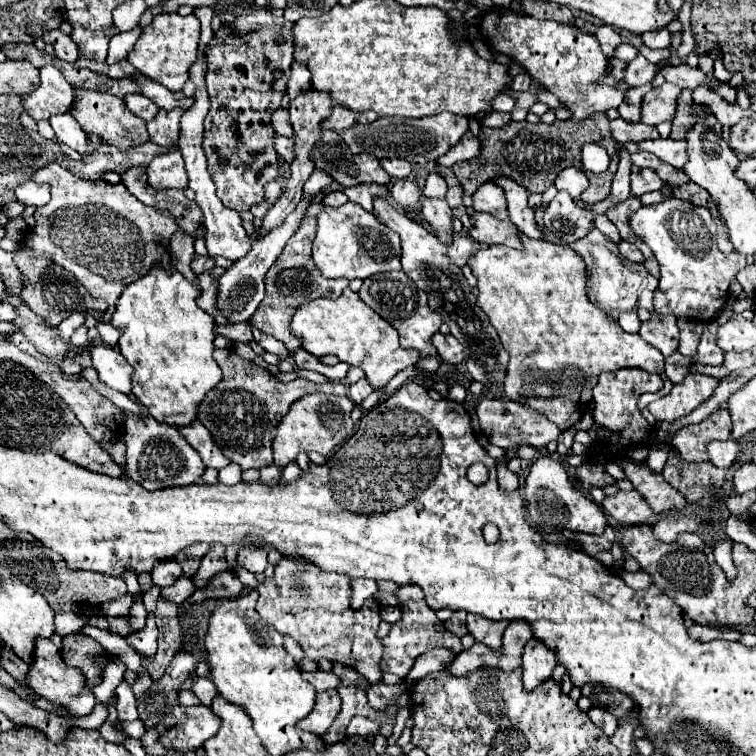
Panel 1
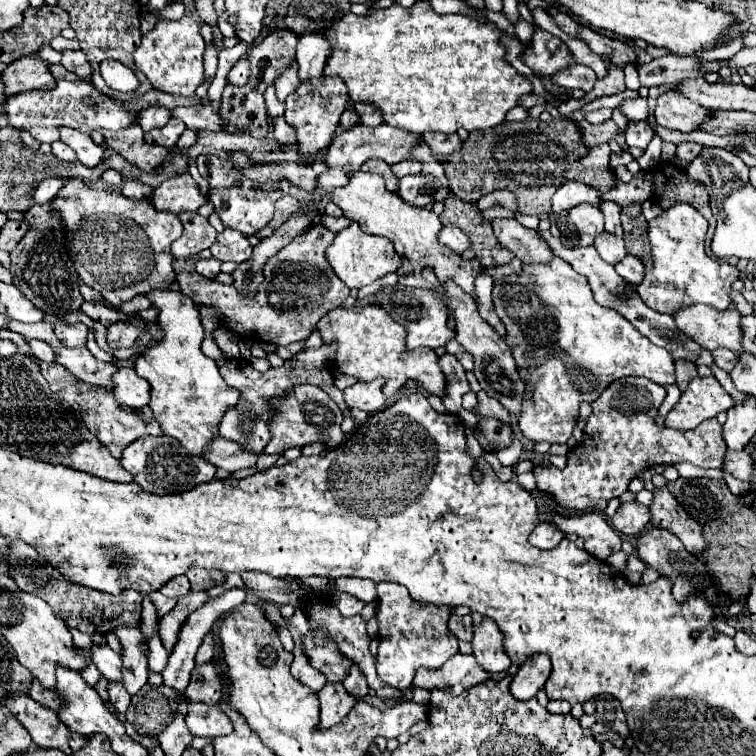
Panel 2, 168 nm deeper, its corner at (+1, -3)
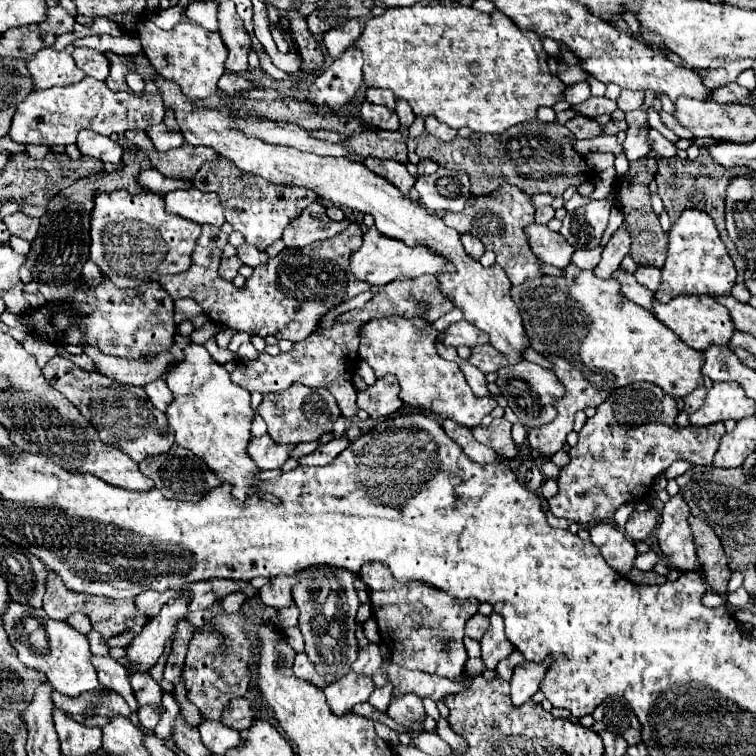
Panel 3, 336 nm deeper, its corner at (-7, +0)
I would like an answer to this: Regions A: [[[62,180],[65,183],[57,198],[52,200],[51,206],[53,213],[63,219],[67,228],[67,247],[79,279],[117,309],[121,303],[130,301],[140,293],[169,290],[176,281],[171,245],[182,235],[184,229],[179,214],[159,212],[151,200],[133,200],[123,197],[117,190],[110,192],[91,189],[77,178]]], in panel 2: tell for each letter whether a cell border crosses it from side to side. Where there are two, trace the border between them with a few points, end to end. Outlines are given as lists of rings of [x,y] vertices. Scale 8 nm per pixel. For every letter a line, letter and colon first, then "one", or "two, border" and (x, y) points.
A: one

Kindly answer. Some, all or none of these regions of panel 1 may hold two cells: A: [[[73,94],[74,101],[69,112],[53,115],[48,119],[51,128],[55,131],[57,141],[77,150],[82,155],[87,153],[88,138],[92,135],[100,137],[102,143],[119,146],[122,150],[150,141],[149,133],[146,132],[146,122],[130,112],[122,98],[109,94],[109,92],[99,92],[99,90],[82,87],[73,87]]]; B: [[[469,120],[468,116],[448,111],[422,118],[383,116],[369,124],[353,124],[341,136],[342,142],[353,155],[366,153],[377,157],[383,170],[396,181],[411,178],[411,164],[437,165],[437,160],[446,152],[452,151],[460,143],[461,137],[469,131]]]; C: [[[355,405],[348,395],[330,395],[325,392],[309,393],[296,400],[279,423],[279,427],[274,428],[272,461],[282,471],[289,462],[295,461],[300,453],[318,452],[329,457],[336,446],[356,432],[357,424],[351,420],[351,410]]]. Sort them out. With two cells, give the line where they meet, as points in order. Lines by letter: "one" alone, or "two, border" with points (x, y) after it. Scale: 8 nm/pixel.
A: two, border (69, 111), (78, 124), (88, 136)
B: two, border (379, 159), (381, 157), (400, 157), (411, 163)
C: one

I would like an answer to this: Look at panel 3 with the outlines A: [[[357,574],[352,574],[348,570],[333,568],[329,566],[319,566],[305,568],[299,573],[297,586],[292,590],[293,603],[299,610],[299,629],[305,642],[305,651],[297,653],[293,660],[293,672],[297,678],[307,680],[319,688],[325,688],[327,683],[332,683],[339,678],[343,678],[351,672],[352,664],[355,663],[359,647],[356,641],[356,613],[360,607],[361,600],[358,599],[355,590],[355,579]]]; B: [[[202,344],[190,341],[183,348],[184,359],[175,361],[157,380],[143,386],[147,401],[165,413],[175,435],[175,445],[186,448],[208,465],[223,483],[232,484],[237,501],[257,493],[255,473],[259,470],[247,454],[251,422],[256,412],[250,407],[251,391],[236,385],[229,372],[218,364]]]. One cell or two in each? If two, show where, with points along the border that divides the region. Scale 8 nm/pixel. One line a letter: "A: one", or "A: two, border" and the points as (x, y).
A: two, border (305, 651), (304, 653), (312, 665), (327, 682)
B: two, border (163, 377), (162, 379), (172, 395), (165, 413)

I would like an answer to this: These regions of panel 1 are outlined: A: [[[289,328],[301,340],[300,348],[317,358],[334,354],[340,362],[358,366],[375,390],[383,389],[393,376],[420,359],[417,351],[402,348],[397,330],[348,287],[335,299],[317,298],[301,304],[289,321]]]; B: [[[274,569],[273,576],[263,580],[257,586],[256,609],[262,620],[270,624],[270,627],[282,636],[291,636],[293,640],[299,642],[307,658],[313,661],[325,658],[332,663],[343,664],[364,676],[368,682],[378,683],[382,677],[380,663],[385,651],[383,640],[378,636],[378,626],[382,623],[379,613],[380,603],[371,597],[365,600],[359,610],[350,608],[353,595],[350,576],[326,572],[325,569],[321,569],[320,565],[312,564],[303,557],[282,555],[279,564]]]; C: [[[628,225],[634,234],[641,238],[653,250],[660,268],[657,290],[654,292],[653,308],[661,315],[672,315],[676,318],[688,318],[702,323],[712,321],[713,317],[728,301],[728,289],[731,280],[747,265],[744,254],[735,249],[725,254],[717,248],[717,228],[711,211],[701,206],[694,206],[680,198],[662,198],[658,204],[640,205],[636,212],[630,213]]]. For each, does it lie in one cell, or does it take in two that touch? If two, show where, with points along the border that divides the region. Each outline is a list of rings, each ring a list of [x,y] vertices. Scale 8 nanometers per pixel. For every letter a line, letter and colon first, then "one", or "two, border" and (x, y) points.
A: one
B: one
C: one

